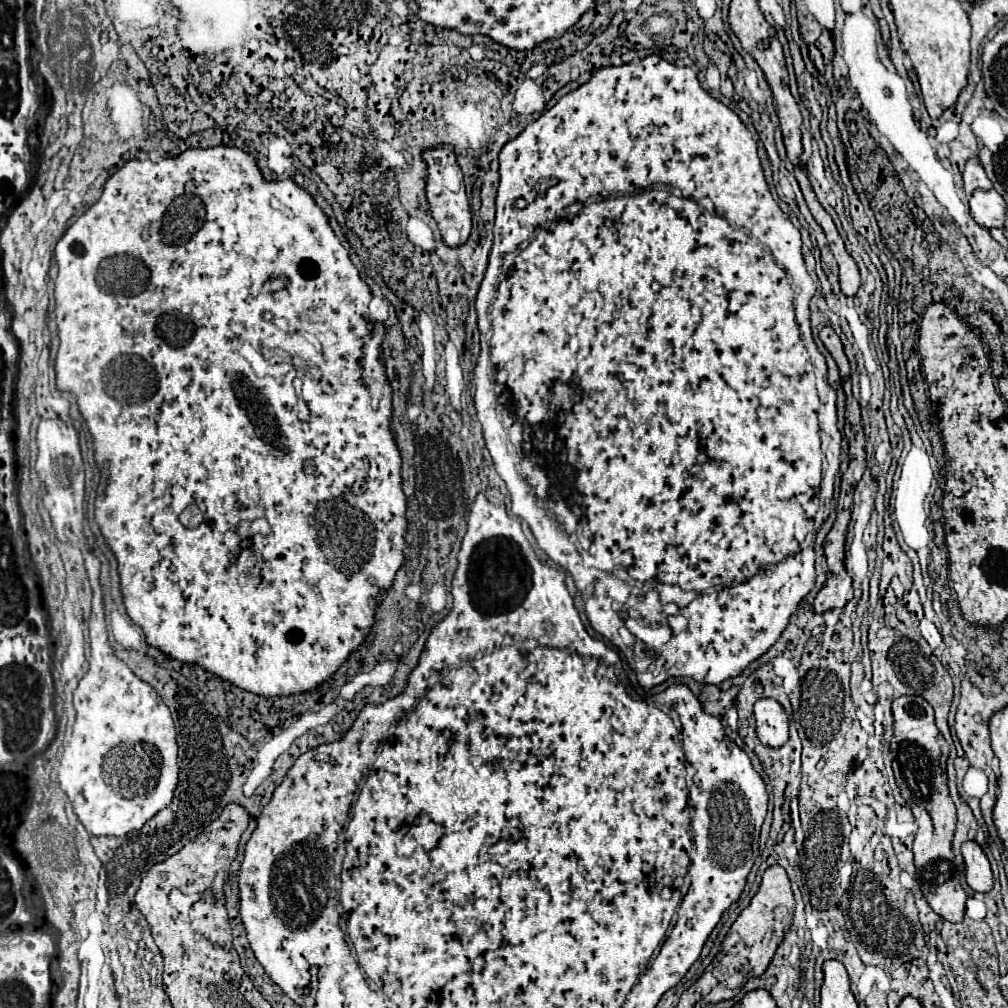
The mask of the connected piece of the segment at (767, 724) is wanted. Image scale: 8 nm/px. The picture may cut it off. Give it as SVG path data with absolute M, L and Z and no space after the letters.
M762 698L754 706L756 736L770 748L780 748L788 742L788 716L778 702Z

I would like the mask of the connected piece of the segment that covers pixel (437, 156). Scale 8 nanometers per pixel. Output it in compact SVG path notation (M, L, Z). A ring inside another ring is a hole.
M436 144L422 152L422 160L426 162L426 200L430 204L430 212L438 222L442 240L448 246L462 246L470 236L470 202L464 190L464 174L456 162L454 148L450 144Z

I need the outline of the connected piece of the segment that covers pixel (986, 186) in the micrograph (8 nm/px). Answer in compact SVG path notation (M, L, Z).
M970 160L964 168L964 192L970 196L976 190L990 190L992 182L988 180L982 164L978 160Z

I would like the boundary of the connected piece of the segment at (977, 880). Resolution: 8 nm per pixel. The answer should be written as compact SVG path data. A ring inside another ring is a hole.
M976 842L962 844L962 856L966 864L966 882L974 892L990 892L992 890L992 868Z

